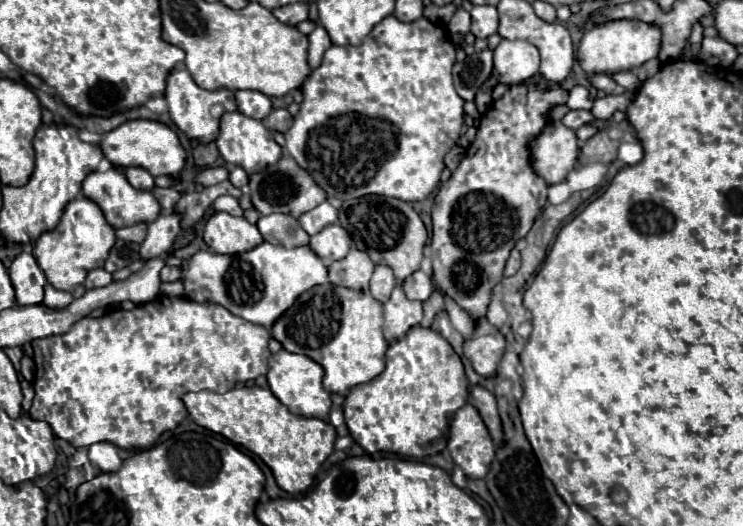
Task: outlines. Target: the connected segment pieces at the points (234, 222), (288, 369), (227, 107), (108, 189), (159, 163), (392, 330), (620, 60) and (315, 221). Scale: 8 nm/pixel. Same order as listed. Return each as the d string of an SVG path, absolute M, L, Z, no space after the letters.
M212 213L204 227L204 241L214 253L244 253L258 247L264 239L256 225L230 213Z
M282 349L268 359L268 365L270 365L270 369L268 369L270 391L290 409L290 413L302 415L302 417L328 419L332 401L330 401L330 393L324 391L324 387L322 387L324 369L316 361L312 361L306 355L296 355L296 353Z
M176 67L168 79L166 79L166 101L168 111L174 121L174 125L188 137L196 139L198 143L206 145L216 139L218 135L218 123L225 111L236 111L236 99L230 89L218 89L218 91L206 91L194 83L190 73L184 67Z
M108 169L108 171L92 171L84 183L82 183L82 193L84 197L92 199L104 213L106 221L110 227L114 229L120 229L120 227L126 227L126 225L134 225L138 221L142 223L152 223L158 215L160 215L160 205L158 201L154 199L154 195L150 191L140 191L140 189L134 189L126 175L120 173L118 169Z
M128 121L116 127L114 131L106 133L98 143L98 147L114 167L122 167L122 169L142 167L150 171L154 177L158 175L178 177L184 169L184 159L186 159L186 153L178 141L178 135L170 127L158 121Z
M396 287L390 299L384 303L384 329L388 337L402 339L406 331L422 321L422 303L412 301L404 295L400 287Z
M610 21L610 25L596 25L584 33L576 57L586 73L614 75L618 71L634 71L648 59L658 57L658 45L660 33L652 25L642 25L642 21Z
M328 201L320 203L318 207L314 207L312 211L304 213L300 219L300 225L302 229L308 233L308 235L316 235L320 233L324 227L332 225L332 223L338 223L338 209L334 209Z

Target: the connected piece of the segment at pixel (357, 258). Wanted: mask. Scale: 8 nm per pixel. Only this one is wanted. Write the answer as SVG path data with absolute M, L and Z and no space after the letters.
M354 247L342 261L334 261L332 267L328 267L330 283L344 285L350 289L368 289L372 271L374 271L374 263L370 261L370 257L366 257L366 253Z

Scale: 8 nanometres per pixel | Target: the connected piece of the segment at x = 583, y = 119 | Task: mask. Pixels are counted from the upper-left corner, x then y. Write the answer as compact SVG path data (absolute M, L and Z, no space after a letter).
M568 111L564 117L562 117L562 123L570 129L578 129L580 125L586 125L590 123L594 117L590 111Z

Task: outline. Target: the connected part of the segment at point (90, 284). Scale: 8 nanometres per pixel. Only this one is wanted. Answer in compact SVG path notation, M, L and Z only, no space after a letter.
M92 269L84 281L86 289L96 289L96 287L106 287L112 283L112 275L106 273L106 269Z

